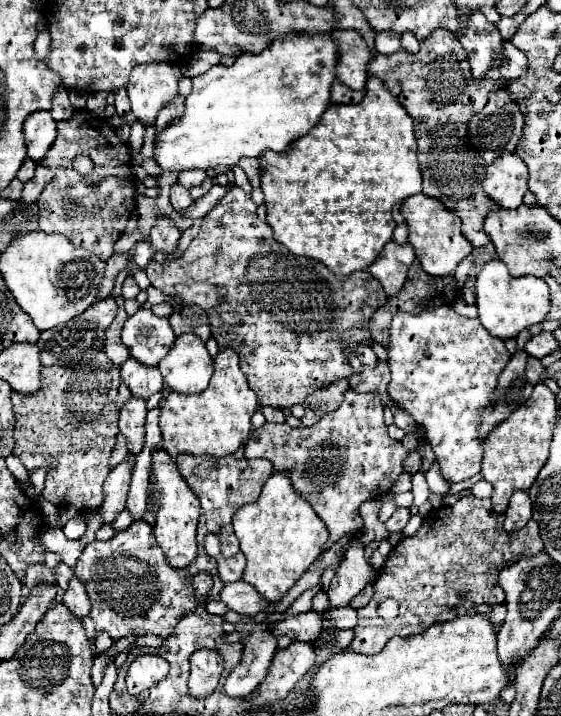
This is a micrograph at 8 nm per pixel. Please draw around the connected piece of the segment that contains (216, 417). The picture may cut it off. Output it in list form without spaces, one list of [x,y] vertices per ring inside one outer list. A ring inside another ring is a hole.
[[[221,351],[215,357],[215,371],[209,387],[193,397],[185,397],[179,393],[169,393],[161,407],[159,427],[163,433],[161,447],[171,455],[189,453],[189,455],[211,455],[211,457],[227,457],[233,455],[251,433],[251,415],[257,411],[255,391],[249,389],[247,379],[241,371],[239,359],[233,351]]]

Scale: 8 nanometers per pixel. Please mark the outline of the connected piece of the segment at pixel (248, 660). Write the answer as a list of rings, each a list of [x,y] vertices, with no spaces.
[[[259,623],[245,639],[245,649],[239,665],[233,667],[233,671],[225,679],[225,693],[237,699],[249,697],[255,687],[267,677],[275,649],[277,639],[271,633],[271,627]]]

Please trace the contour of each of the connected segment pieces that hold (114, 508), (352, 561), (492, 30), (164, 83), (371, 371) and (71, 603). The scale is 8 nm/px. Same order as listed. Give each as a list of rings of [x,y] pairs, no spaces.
[[[127,453],[125,459],[115,465],[103,485],[105,491],[105,501],[101,505],[101,513],[103,513],[103,523],[111,523],[115,519],[115,515],[119,511],[123,511],[125,507],[125,499],[127,499],[127,491],[129,491],[129,483],[131,483],[131,475],[133,475],[133,467],[135,467],[135,455]]]
[[[353,543],[337,571],[335,577],[331,581],[331,587],[327,591],[329,597],[329,605],[331,607],[345,607],[351,603],[351,599],[371,581],[371,567],[363,557],[363,545],[361,543]]]
[[[474,11],[467,15],[467,29],[463,35],[459,35],[459,41],[463,49],[467,51],[467,59],[471,63],[471,71],[475,81],[483,81],[487,71],[493,67],[503,65],[501,53],[503,53],[503,37],[499,29],[487,21],[485,15]]]
[[[171,63],[133,67],[127,93],[137,121],[141,121],[145,127],[151,127],[155,123],[155,115],[177,95],[177,83],[181,77],[179,67]]]
[[[377,361],[375,367],[361,367],[361,371],[355,371],[353,377],[349,379],[351,387],[355,387],[355,391],[377,391],[381,395],[381,401],[385,405],[391,403],[389,395],[387,395],[387,383],[391,379],[389,373],[389,363],[387,361]]]
[[[73,577],[73,579],[69,581],[67,591],[63,593],[63,603],[65,603],[67,609],[69,609],[73,615],[77,615],[79,619],[85,617],[85,615],[89,615],[89,609],[91,609],[89,597],[87,597],[87,593],[85,593],[83,583],[81,583],[77,577]]]

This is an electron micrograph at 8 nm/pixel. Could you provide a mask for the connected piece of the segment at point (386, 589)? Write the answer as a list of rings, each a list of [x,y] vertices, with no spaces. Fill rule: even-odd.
[[[473,495],[459,499],[451,507],[433,509],[423,519],[421,529],[413,537],[401,539],[397,543],[397,547],[389,553],[385,569],[379,571],[379,577],[377,577],[377,581],[373,585],[375,593],[373,593],[371,601],[365,607],[357,609],[359,623],[355,627],[355,639],[351,641],[349,651],[365,653],[365,655],[375,655],[375,653],[379,653],[385,647],[385,643],[393,635],[409,637],[409,635],[425,631],[429,625],[435,623],[437,615],[443,609],[447,609],[447,607],[453,609],[453,607],[461,607],[461,605],[463,607],[477,607],[481,603],[491,603],[491,605],[503,603],[505,593],[499,587],[499,583],[497,583],[499,571],[505,569],[505,567],[509,567],[509,563],[515,563],[515,561],[519,561],[523,557],[535,555],[535,553],[539,553],[543,549],[543,541],[539,537],[539,527],[537,527],[537,523],[533,519],[523,529],[513,531],[513,533],[507,533],[503,529],[503,519],[505,517],[501,513],[493,511],[489,499],[477,499]],[[387,597],[399,601],[399,615],[393,621],[385,621],[377,613],[379,603],[383,599],[387,599]]]

